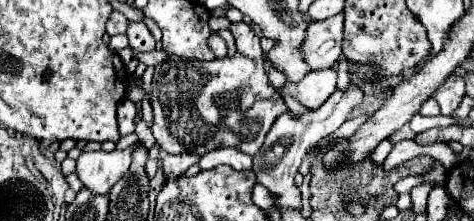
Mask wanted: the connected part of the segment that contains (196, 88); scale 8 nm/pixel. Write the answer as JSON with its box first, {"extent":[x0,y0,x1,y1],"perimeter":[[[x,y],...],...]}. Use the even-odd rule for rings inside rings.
{"extent":[150,22,290,154],"perimeter":[[[232,22],[230,32],[236,38],[234,56],[212,62],[170,56],[154,68],[150,98],[154,110],[152,132],[164,152],[206,154],[232,146],[246,154],[256,154],[274,120],[290,112],[268,80],[260,36],[246,22]]]}

